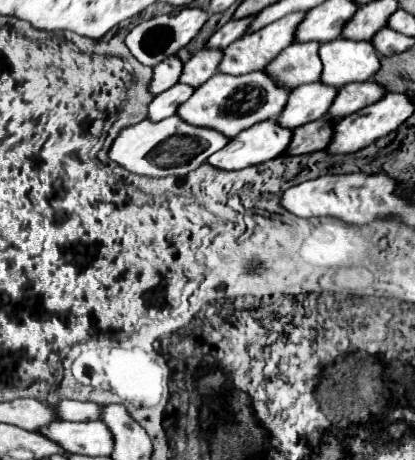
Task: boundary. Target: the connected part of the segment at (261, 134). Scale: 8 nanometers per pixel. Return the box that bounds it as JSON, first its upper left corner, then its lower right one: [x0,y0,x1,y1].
[208,119,292,171]

